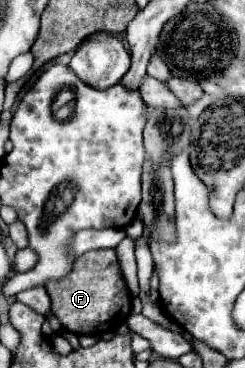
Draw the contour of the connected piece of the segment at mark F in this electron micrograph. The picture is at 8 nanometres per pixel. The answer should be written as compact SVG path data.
M91 250L75 260L71 274L63 280L53 280L47 284L51 296L51 312L59 318L65 330L73 334L103 334L107 330L117 330L129 316L131 296L119 270L115 250Z

